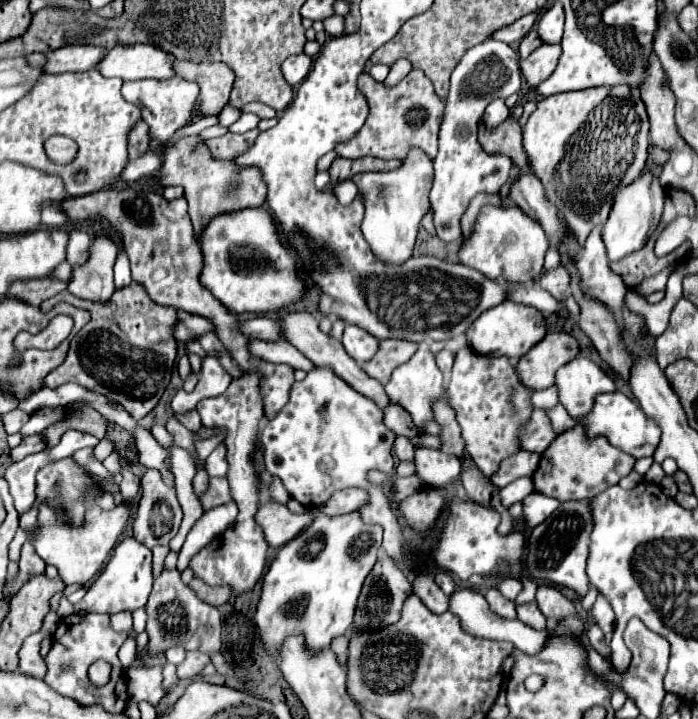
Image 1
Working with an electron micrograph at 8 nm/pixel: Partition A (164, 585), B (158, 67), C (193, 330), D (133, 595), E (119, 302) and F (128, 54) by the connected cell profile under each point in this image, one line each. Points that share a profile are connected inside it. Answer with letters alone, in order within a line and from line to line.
A
B F
C
D
E

